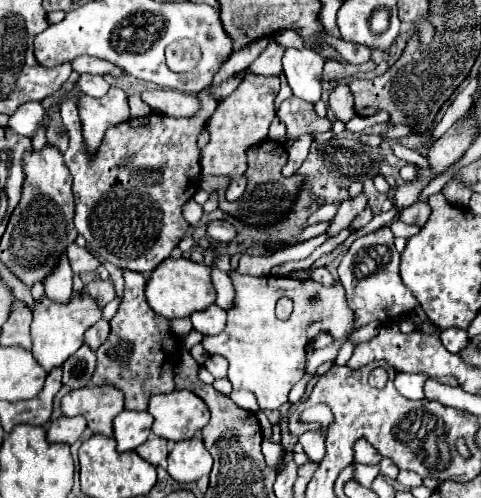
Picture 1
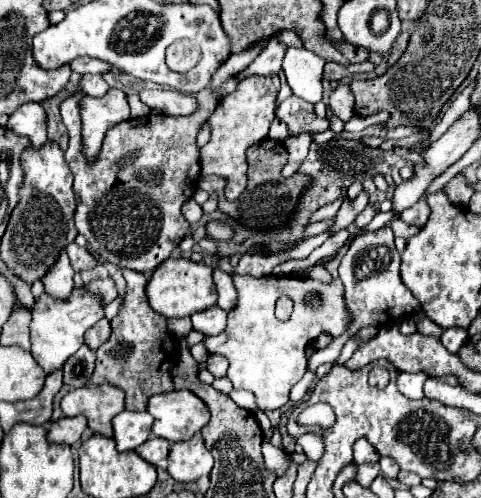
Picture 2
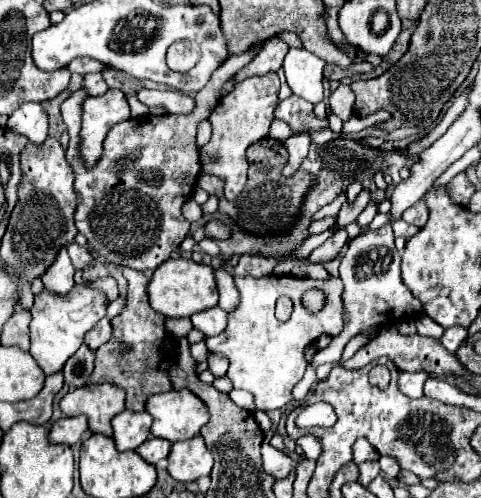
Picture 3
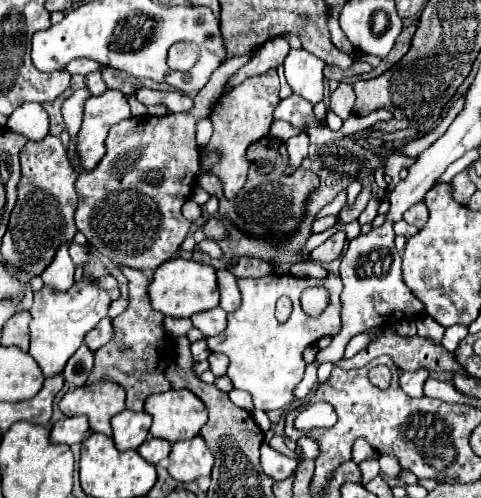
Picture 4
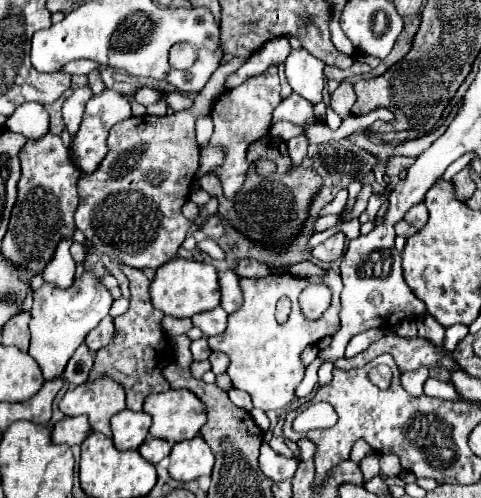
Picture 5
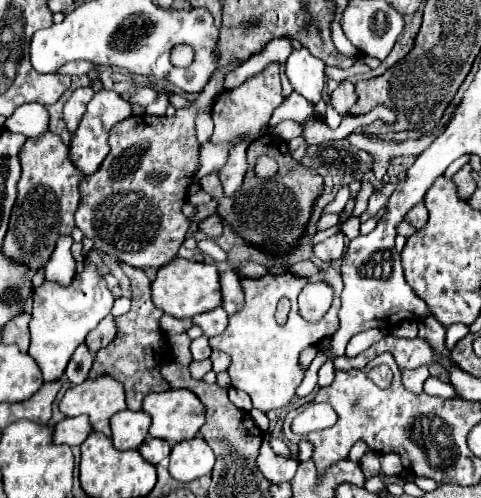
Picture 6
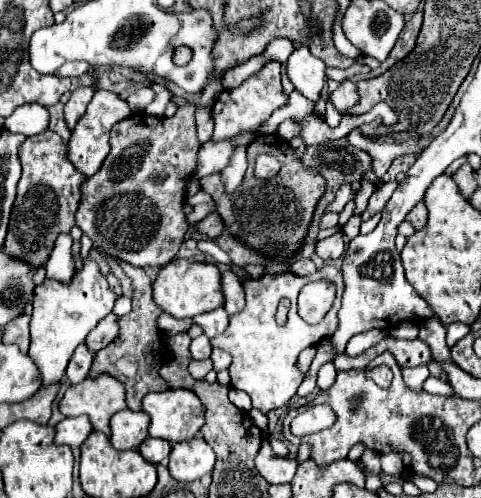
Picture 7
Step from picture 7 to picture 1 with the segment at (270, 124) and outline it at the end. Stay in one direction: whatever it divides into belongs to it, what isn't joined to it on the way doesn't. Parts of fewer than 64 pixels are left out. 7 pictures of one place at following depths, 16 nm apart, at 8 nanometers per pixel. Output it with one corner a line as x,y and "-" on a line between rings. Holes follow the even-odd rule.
292,96
290,100
286,100
278,108
276,114
286,124
286,136
278,140
282,146
286,146
288,140
298,140
304,134
316,136
318,132
330,132
332,130
330,118
320,118
314,112
314,106
310,102
300,100
296,96

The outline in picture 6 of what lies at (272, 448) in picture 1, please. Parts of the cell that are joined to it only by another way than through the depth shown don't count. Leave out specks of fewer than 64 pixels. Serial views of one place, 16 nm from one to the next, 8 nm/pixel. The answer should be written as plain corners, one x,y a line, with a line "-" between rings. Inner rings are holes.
262,446
258,454
258,468
270,482
286,482
294,476
298,468
298,460
290,460
286,456
278,456
270,446

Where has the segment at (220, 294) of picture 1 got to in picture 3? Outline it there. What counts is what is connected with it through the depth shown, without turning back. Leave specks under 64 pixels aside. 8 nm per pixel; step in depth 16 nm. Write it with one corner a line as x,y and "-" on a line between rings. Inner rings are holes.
216,268
214,270
214,278
216,278
216,288
218,288
218,294
220,294
220,300
218,300
218,306
226,312
230,312
232,308
236,308
238,304
238,292
236,292
236,286
234,286
234,278
232,274

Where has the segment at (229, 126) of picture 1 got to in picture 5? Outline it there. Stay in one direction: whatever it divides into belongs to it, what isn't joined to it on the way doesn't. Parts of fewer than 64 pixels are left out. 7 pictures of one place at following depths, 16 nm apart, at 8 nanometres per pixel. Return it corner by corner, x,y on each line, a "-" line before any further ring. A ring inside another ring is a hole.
270,68
268,72
260,76
248,78
248,84
240,84
238,88
232,88
218,100
218,104
212,110
212,122
214,122
214,134
210,138
210,146
224,150
224,162
214,168
212,172
222,180
226,198
234,198
236,192
242,188
249,169
246,151
252,142
260,140
268,134
272,112
280,104
280,80
278,80
278,68

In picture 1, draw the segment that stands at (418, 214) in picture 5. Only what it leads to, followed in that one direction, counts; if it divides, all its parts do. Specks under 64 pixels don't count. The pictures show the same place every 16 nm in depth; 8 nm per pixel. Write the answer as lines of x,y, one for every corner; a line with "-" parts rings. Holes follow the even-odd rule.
414,202
410,208
406,208
402,214
400,214
400,220
404,224
416,224
416,226
424,226
428,222
428,216
430,216
430,204
428,202

